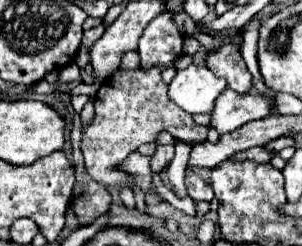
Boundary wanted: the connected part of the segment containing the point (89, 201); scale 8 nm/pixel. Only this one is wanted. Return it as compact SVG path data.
M71 110L71 146L73 146L73 164L75 164L75 188L73 188L73 198L71 198L71 210L79 218L79 226L89 226L99 218L99 214L105 214L111 206L111 194L103 184L97 184L87 172L85 164L81 160L81 118Z

